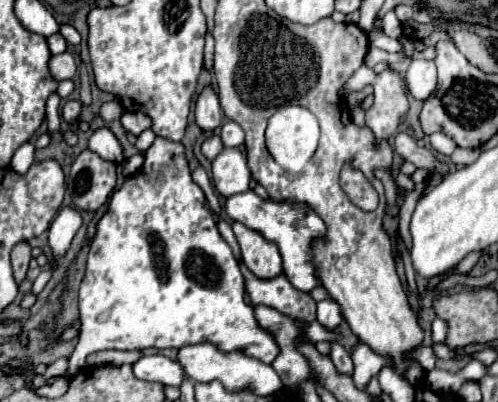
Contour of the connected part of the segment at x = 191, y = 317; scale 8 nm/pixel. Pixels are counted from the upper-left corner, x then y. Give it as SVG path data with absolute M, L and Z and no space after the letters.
M156 138L144 152L142 168L124 178L124 186L116 188L108 200L108 208L96 224L96 234L90 246L86 274L80 284L80 336L74 352L68 356L68 370L64 376L52 376L46 384L58 378L76 376L86 366L86 358L100 350L146 350L146 348L182 348L190 344L210 342L222 352L242 350L244 354L270 364L278 346L266 334L256 318L254 308L244 302L244 276L238 268L232 248L220 236L216 220L202 188L192 180L186 160L186 146Z

